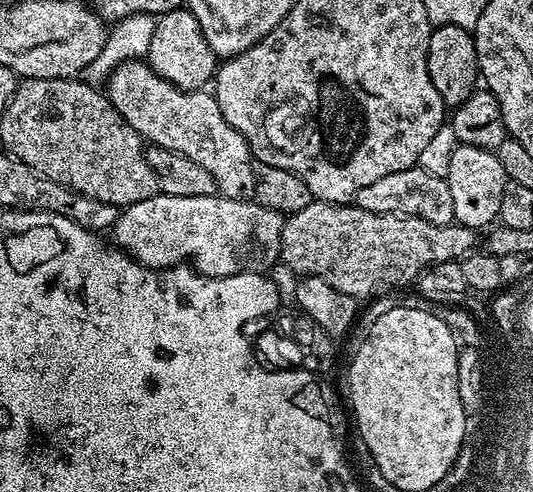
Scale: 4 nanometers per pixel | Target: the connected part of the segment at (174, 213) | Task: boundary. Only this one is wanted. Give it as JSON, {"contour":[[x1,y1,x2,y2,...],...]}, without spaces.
{"contour":[[155,194,147,201,124,208,111,228,116,246,144,267,164,271,167,267,188,265,199,275,218,279,228,275,265,273,268,267,278,266,281,257,281,238,286,216,275,209,267,209,255,201,235,201,226,195,204,195,203,197,171,197]]}

